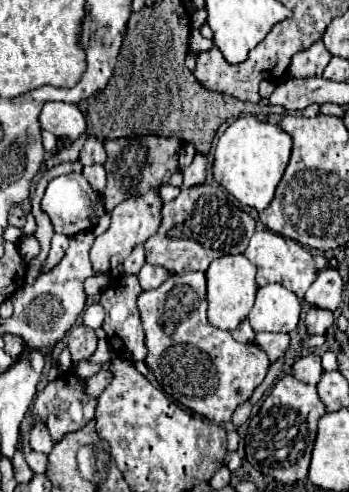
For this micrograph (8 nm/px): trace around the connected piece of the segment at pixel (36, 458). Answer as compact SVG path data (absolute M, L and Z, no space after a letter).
M32 451L32 453L26 455L26 461L28 461L28 465L30 465L30 469L32 469L34 473L44 473L44 471L46 471L46 463L48 463L48 459L46 459L44 453Z

